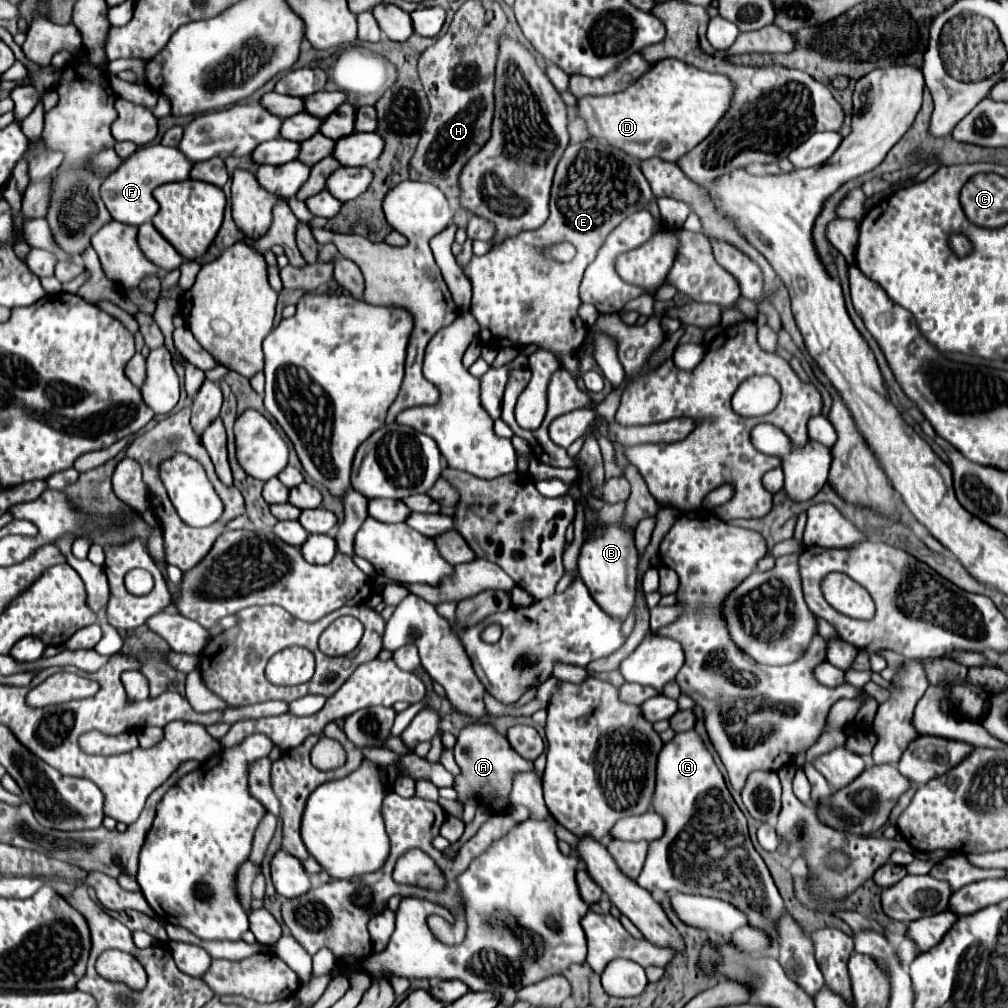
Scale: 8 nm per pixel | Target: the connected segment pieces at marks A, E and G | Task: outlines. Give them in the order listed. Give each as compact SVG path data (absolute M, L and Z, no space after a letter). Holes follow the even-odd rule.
M470 724L466 726L456 740L454 746L454 758L460 766L460 774L454 776L454 790L458 792L456 802L464 808L470 798L478 798L492 814L508 812L508 796L512 786L512 774L514 772L534 772L534 762L518 756L514 748L510 748L510 742L506 736L498 734L490 724Z
M588 138L586 142L570 144L556 168L550 196L550 218L544 222L544 226L534 232L522 232L520 236L508 238L502 244L494 246L488 254L472 258L464 274L472 282L472 314L480 324L480 340L484 346L498 350L504 346L522 348L526 344L538 344L540 348L546 348L556 356L564 352L576 352L580 348L586 336L586 324L578 318L578 286L582 274L586 266L596 258L596 252L606 240L608 232L614 230L624 218L628 218L628 214L648 208L650 200L654 198L650 184L644 178L628 176L620 184L620 170L632 170L634 174L634 168L618 168L618 148L610 148L604 140ZM560 242L570 242L578 250L576 258L570 264L560 264L552 258L546 258L546 250Z
M694 730L676 734L660 750L658 766L656 766L656 790L652 796L652 808L658 816L662 816L666 830L664 830L662 838L650 842L646 864L636 880L638 886L648 892L654 892L654 890L682 892L682 894L700 894L700 896L712 896L712 898L724 900L724 902L736 906L738 910L742 910L752 928L764 930L776 940L778 938L776 924L784 914L784 902L778 894L778 888L776 888L764 860L760 858L760 854L754 850L754 846L750 842L746 816L736 806L734 798L730 796L730 792L724 784L724 778L722 778L718 766L712 760L712 754L706 750L704 742L698 738L698 734Z

